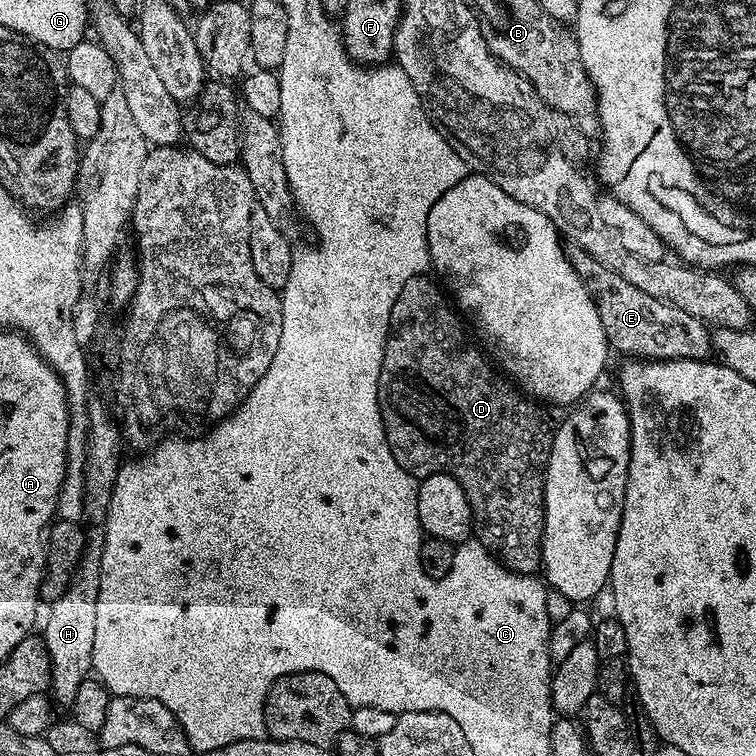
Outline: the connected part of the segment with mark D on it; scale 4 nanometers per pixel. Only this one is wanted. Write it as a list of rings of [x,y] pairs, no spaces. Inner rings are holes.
[[[428,274],[406,282],[388,323],[388,340],[384,343],[388,368],[416,372],[428,388],[448,388],[452,384],[452,471],[449,474],[460,483],[470,502],[475,539],[511,572],[531,576],[542,568],[544,465],[546,450],[552,447],[548,416],[535,399],[509,383],[493,367],[489,357],[468,341],[443,291]]]

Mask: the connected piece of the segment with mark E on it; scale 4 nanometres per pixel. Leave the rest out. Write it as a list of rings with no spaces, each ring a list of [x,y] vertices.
[[[575,249],[570,259],[596,301],[602,330],[606,330],[608,343],[615,351],[617,348],[625,352],[625,357],[642,360],[707,360],[713,355],[712,332],[703,320],[686,314],[686,310],[678,310],[670,302],[650,298],[650,294],[630,286],[614,270],[606,270],[606,266],[594,262],[586,250]]]

